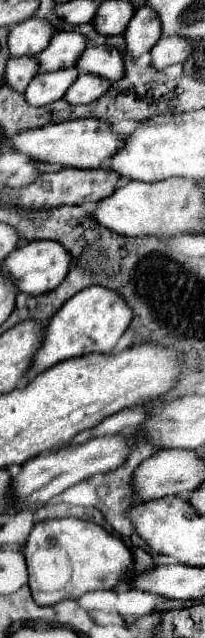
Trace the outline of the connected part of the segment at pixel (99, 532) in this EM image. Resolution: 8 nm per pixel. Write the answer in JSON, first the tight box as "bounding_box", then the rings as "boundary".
{"bounding_box":[24,517,132,605],"boundary":[[[76,517],[40,521],[28,535],[24,557],[30,573],[30,591],[36,603],[52,605],[64,599],[78,599],[88,591],[112,589],[124,577],[132,563],[128,547],[100,525]]]}

